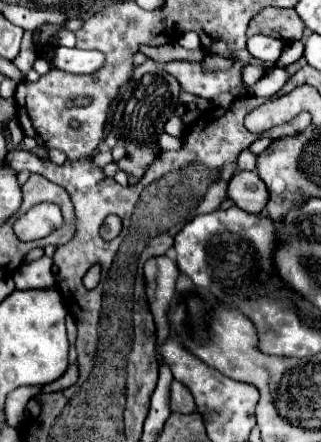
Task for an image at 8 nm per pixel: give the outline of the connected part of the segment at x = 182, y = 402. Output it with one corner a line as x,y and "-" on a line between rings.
172,381
172,385
170,385
170,407
174,413
196,411
196,403
192,401
192,393
178,381

